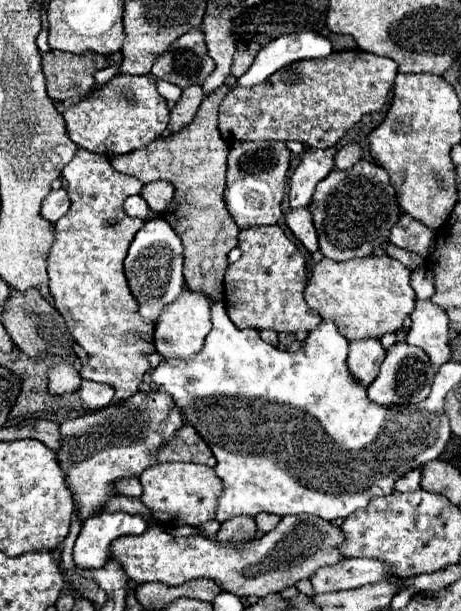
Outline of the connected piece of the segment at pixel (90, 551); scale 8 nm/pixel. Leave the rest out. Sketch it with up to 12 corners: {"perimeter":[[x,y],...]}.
{"perimeter":[[101,512],[85,520],[73,548],[83,570],[101,568],[117,538],[139,536],[145,520]]}

